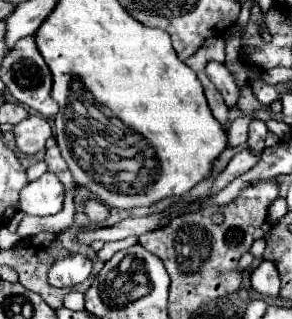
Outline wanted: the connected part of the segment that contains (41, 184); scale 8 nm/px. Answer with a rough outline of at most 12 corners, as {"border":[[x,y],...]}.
{"border":[[52,173],[22,189],[18,209],[24,215],[58,213],[62,183]]}

